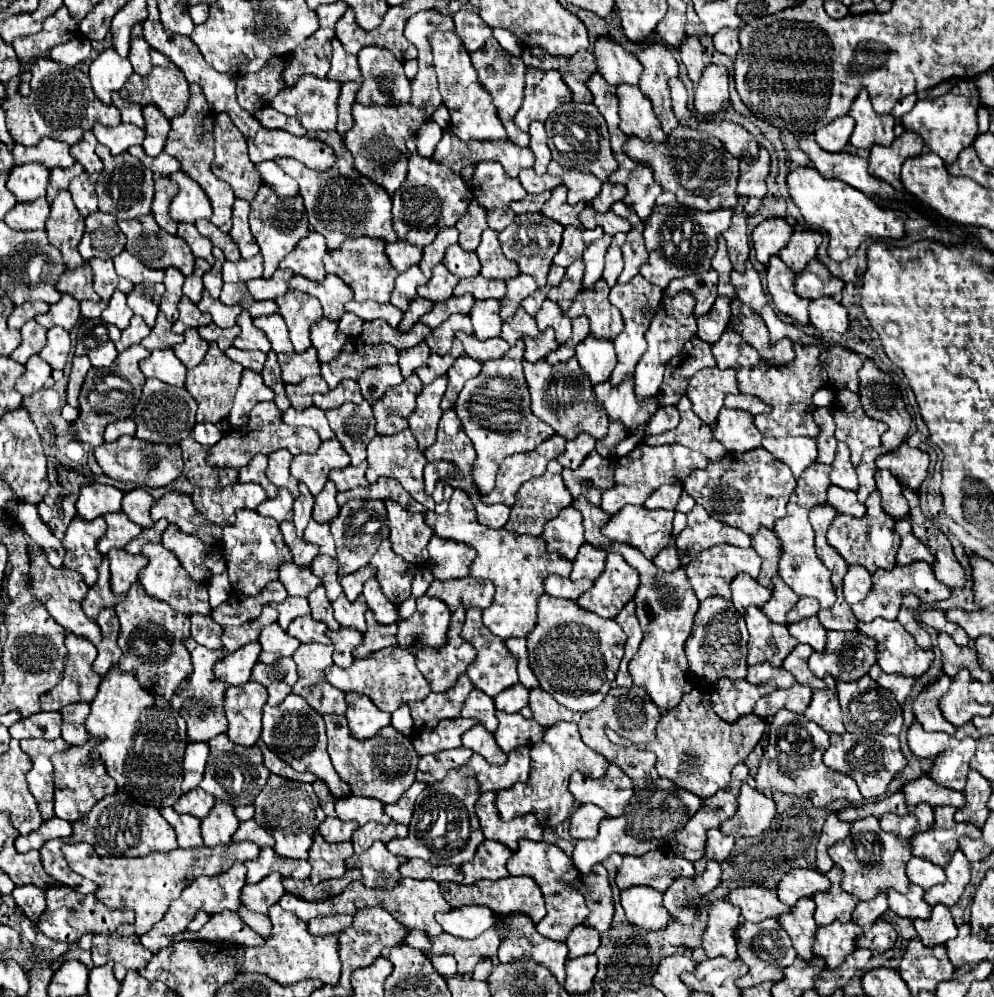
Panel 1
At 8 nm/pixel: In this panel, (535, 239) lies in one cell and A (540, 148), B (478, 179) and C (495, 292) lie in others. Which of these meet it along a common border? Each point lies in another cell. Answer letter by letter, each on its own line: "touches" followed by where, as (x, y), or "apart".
A: apart
B: touches (508, 225)
C: apart

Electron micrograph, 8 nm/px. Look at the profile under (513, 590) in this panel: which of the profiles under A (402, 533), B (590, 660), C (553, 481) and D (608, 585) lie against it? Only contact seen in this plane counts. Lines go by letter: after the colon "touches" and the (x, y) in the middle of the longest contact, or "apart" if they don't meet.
A: touches (428, 525)
B: touches (536, 615)
C: touches (520, 534)
D: apart

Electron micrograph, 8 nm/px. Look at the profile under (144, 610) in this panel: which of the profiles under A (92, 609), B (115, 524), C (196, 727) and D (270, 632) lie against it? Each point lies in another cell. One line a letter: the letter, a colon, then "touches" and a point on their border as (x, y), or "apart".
A: touches (120, 601)
B: apart
C: touches (191, 663)
D: apart

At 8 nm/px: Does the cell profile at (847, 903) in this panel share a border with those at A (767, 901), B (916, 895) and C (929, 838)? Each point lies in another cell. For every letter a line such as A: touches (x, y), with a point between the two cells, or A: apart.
A: apart
B: apart
C: apart

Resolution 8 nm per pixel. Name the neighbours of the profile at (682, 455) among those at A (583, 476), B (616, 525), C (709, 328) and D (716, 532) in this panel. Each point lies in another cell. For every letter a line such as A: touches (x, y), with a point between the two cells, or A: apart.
A: touches (612, 485)
B: touches (631, 504)
C: apart
D: apart

